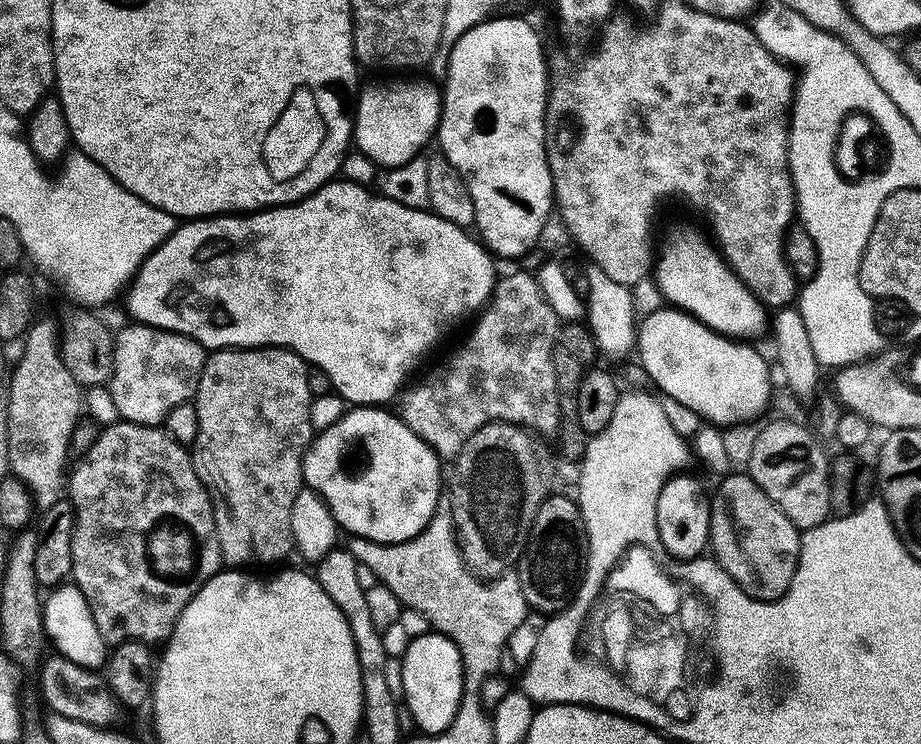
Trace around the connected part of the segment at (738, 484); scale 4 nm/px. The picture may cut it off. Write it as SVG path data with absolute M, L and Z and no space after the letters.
M732 476L714 496L711 551L724 568L724 576L737 584L745 596L769 604L793 591L792 579L800 559L801 529L764 493L751 476Z

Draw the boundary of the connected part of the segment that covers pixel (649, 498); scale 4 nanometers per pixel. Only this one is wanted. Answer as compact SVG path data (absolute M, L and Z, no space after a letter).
M648 390L625 391L618 402L618 410L614 410L614 422L606 426L599 436L591 437L588 441L588 452L582 463L580 472L580 515L584 517L584 532L586 548L586 569L583 571L576 596L582 600L595 599L599 595L601 579L612 567L613 561L618 561L622 554L636 545L659 545L660 535L656 529L656 511L658 498L668 481L677 474L683 473L690 456L690 444L680 437L678 429L672 425L668 412L651 396Z

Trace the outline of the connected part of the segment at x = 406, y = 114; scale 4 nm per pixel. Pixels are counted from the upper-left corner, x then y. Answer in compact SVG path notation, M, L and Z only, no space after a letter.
M429 83L372 84L359 93L354 105L354 144L360 147L359 155L387 170L417 159L431 140L433 143L442 115L442 92L435 83Z

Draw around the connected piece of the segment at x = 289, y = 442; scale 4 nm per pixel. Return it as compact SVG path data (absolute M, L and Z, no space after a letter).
M286 348L216 351L213 351L207 357L205 372L201 376L201 382L194 399L196 417L200 427L200 433L194 445L196 473L200 475L200 481L210 489L212 507L216 513L216 537L220 543L220 552L224 555L225 565L236 570L244 570L249 567L247 564L276 564L279 560L286 559L288 555L293 555L292 511L294 510L294 502L298 502L298 494L305 491L306 488L304 483L304 457L314 439L314 429L310 418L310 410L314 399L308 381L310 368L301 356L289 352Z

